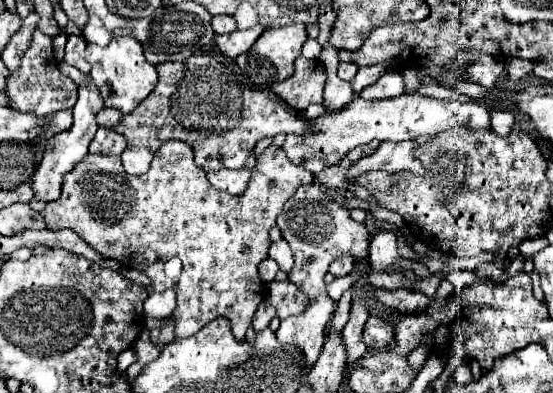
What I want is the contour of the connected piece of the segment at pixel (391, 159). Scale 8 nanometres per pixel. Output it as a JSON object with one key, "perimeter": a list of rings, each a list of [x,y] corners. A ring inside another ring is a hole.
{"perimeter":[[[413,140],[381,142],[379,150],[373,156],[365,156],[349,168],[347,180],[353,182],[355,176],[359,176],[367,170],[385,170],[385,172],[409,170],[409,172],[415,172],[415,174],[423,174],[423,164],[415,156],[417,148],[419,148],[419,144],[413,142]]]}

